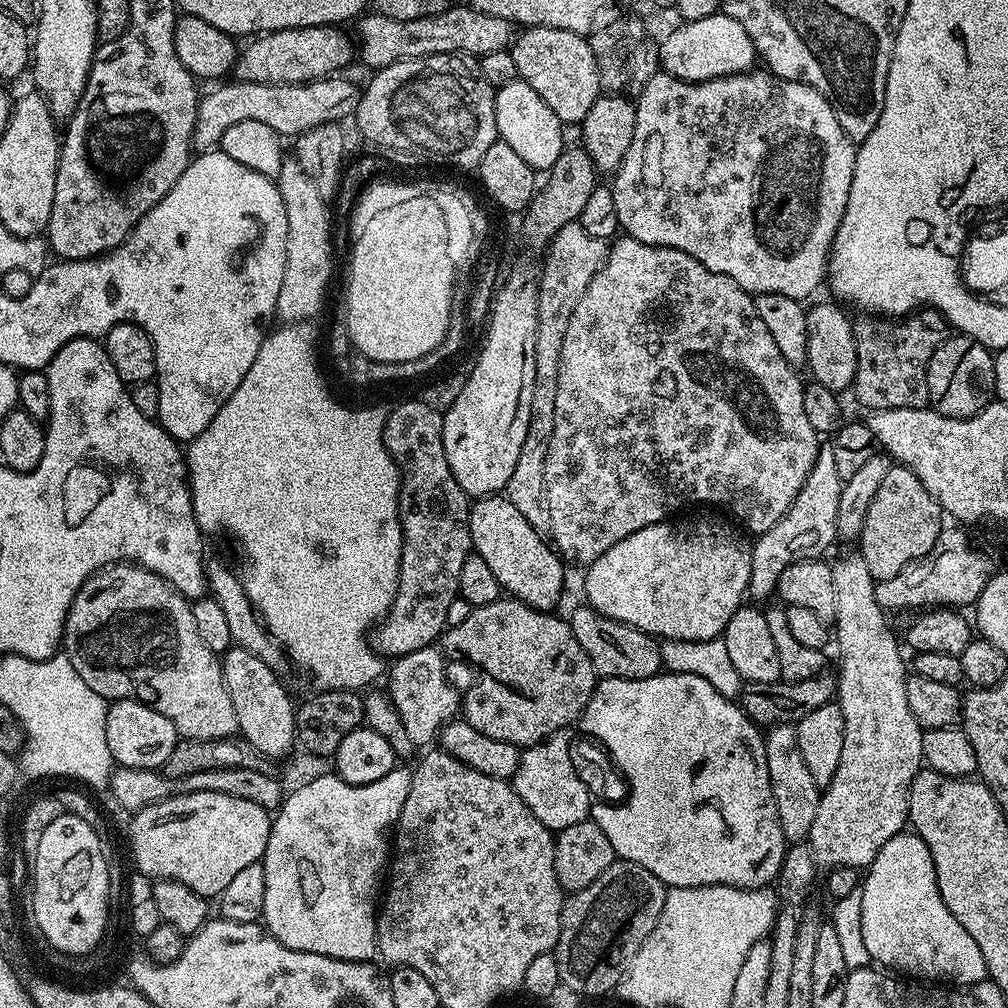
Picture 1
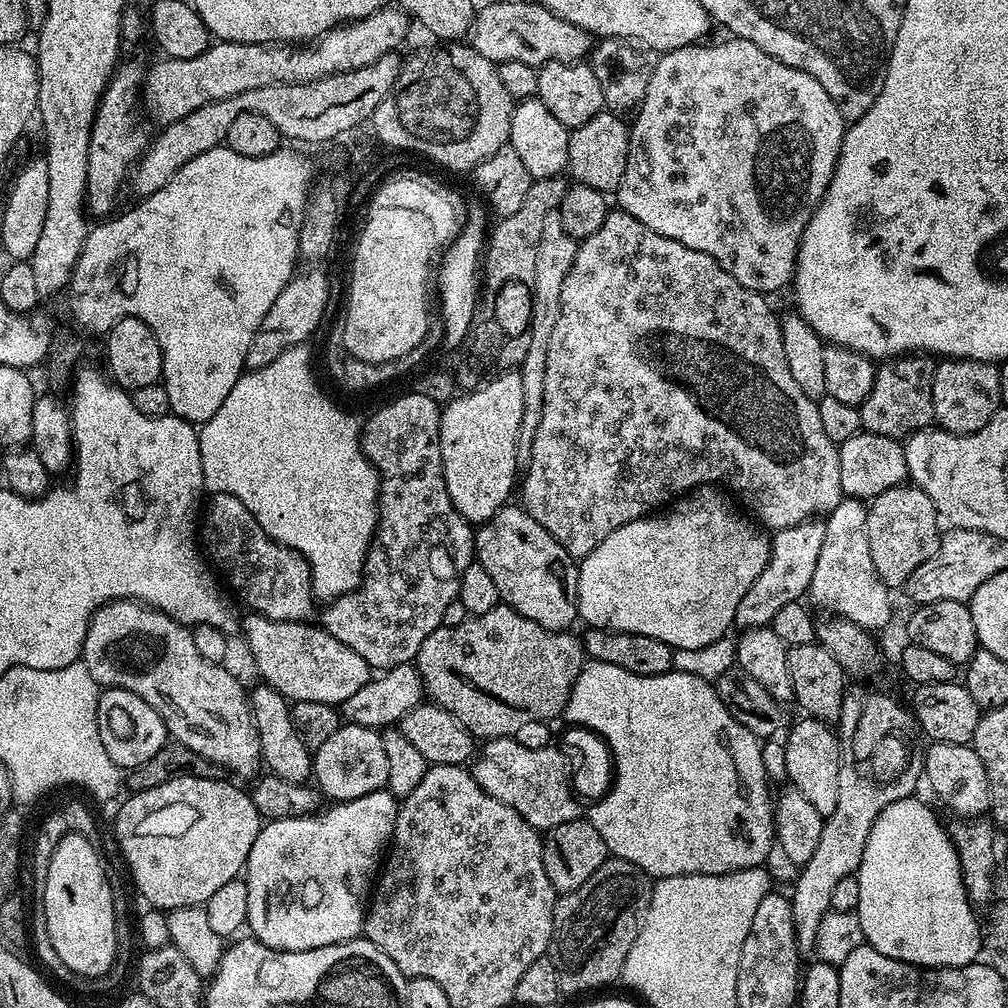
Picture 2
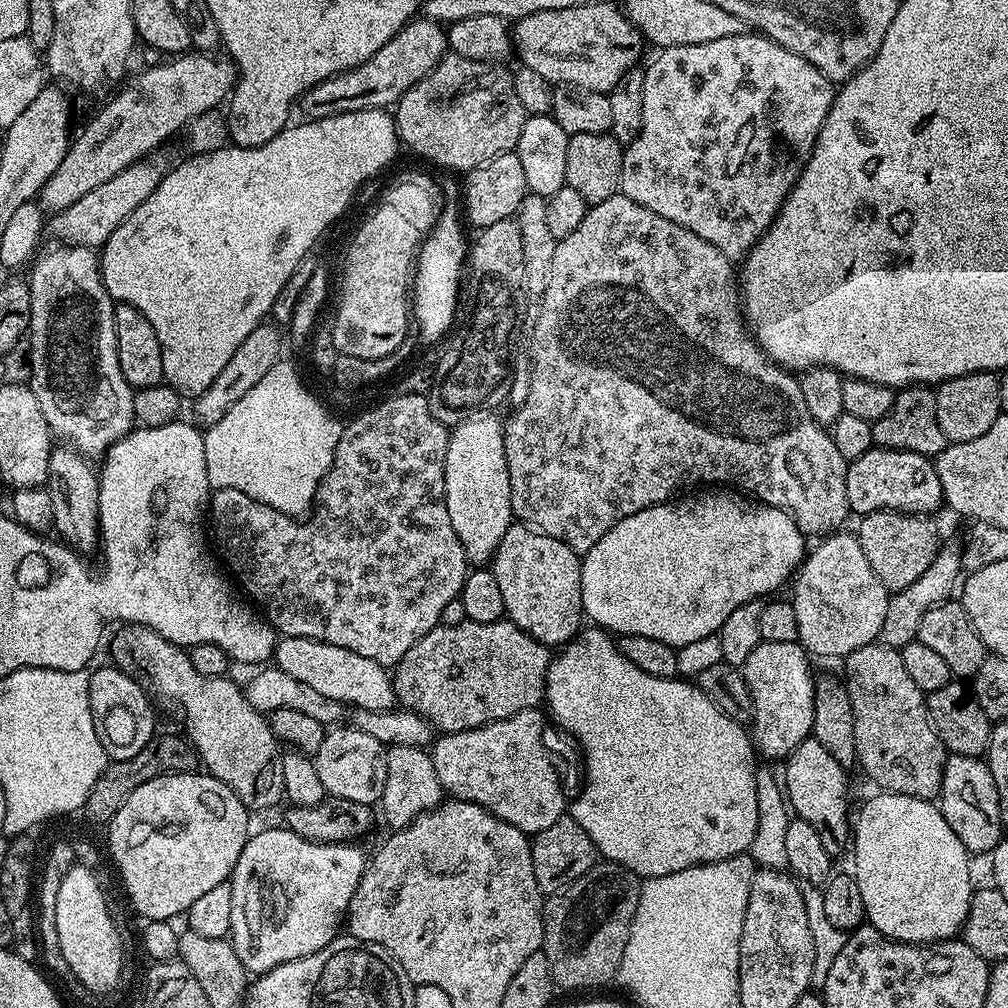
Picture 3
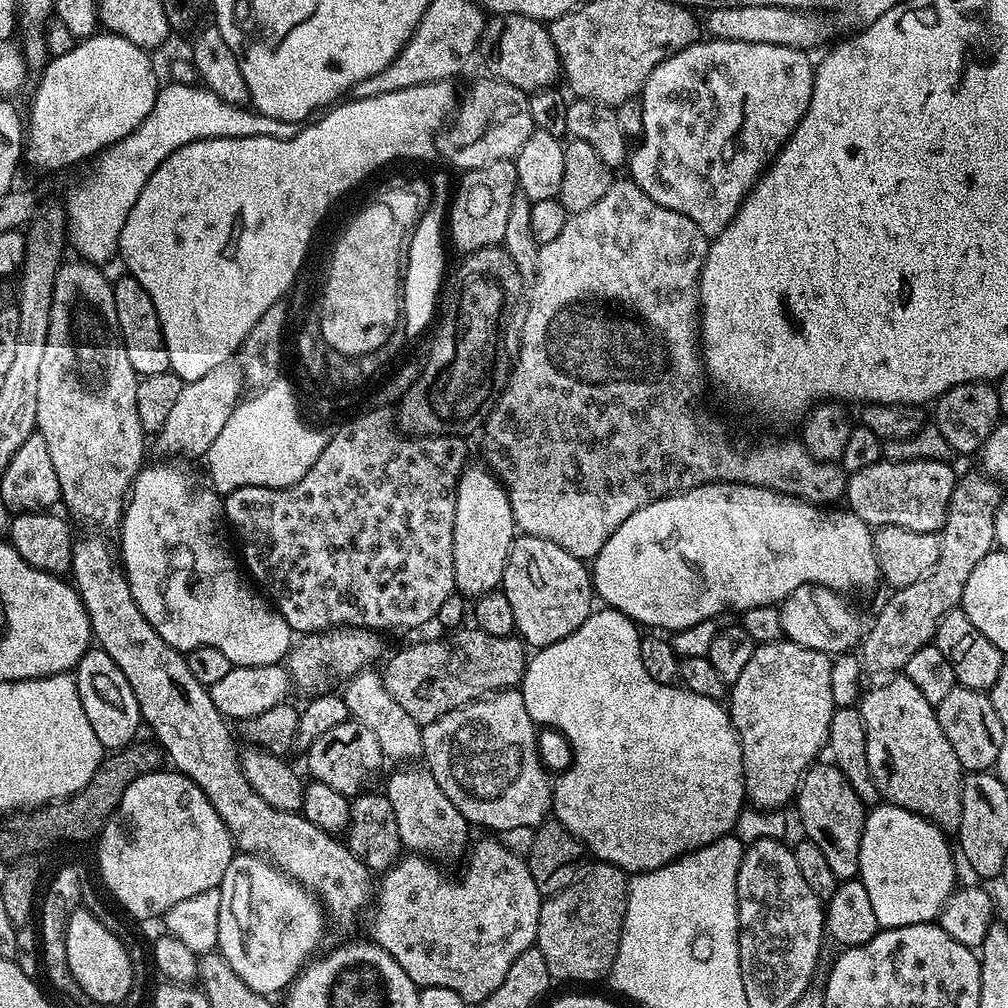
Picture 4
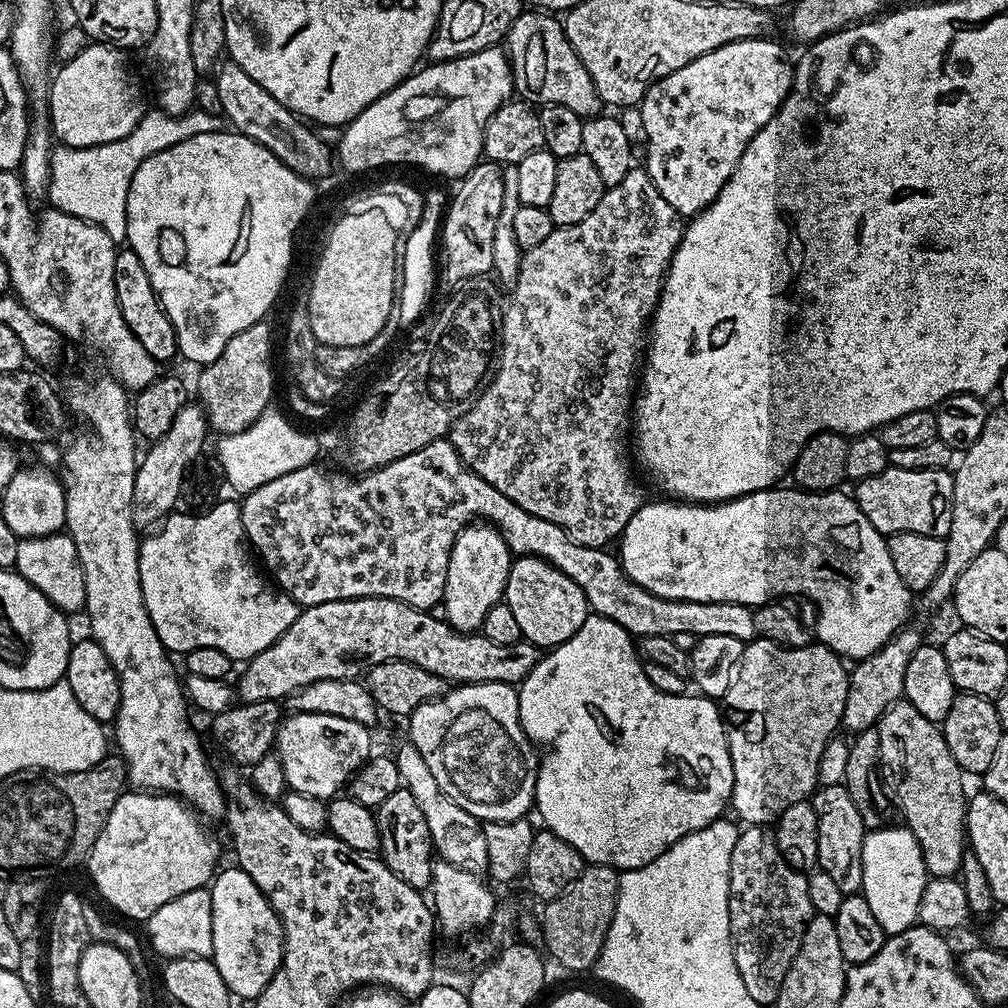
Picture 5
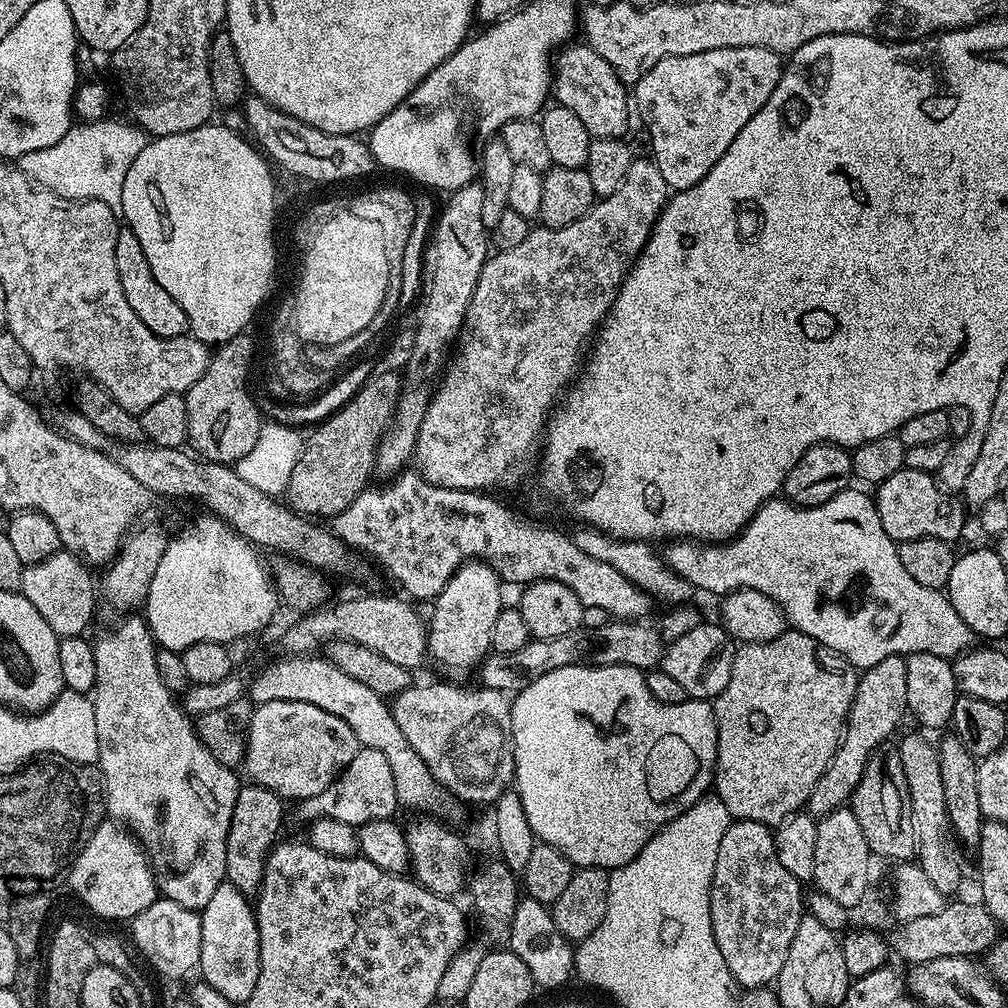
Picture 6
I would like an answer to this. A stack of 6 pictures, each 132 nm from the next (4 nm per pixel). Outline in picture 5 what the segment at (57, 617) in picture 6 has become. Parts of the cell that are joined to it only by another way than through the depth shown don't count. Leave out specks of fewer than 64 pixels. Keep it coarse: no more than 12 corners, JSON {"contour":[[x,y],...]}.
{"contour":[[67,531],[20,539],[14,570],[59,612],[84,612]]}

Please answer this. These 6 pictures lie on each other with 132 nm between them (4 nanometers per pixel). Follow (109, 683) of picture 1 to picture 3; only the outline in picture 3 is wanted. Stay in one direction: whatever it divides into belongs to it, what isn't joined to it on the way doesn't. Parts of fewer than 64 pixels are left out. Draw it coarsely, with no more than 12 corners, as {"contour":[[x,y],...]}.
{"contour":[[120,626],[133,666],[180,711],[199,763],[245,808],[285,799],[281,745],[228,676],[181,645]]}

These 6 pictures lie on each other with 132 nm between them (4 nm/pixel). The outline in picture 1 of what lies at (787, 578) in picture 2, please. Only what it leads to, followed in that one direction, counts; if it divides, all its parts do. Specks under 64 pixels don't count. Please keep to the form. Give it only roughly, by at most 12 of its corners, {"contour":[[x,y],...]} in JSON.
{"contour":[[821,447],[798,498],[751,545],[747,595],[838,540],[844,480]]}

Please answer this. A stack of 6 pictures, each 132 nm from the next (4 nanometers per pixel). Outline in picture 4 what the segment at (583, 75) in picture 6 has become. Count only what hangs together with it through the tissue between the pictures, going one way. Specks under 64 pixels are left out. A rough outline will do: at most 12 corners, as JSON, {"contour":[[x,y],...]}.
{"contour":[[493,15],[478,52],[529,94],[562,76],[547,27]]}

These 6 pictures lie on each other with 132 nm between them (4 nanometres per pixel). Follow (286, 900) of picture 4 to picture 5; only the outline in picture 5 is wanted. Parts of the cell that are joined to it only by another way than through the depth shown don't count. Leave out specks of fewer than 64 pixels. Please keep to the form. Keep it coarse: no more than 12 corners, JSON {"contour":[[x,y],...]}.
{"contour":[[239,866],[211,885],[214,950],[233,997],[254,1002],[284,928]]}

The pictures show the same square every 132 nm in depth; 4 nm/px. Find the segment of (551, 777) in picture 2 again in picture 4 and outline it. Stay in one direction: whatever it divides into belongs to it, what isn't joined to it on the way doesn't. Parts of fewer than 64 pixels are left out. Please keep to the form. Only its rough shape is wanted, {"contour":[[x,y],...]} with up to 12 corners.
{"contour":[[516,688],[423,725],[422,760],[469,825],[552,812]]}

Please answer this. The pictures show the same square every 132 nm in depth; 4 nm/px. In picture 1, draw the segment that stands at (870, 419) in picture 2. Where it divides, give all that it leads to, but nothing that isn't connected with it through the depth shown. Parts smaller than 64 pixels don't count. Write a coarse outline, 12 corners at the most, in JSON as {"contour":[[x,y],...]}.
{"contour":[[860,314],[852,388],[865,409],[928,404],[944,315]]}

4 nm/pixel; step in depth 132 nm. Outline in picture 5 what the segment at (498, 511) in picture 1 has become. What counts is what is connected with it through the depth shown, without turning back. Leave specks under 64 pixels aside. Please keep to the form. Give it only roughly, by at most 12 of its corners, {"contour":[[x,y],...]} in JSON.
{"contour":[[517,556],[503,603],[521,637],[557,648],[590,618],[550,562]]}

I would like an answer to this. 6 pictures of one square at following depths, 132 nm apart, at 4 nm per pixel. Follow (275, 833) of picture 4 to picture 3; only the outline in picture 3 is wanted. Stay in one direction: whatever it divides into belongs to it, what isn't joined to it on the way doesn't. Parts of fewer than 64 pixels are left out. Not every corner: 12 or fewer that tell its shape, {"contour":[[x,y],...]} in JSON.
{"contour":[[53,447],[43,487],[68,547],[101,547],[93,461]]}

